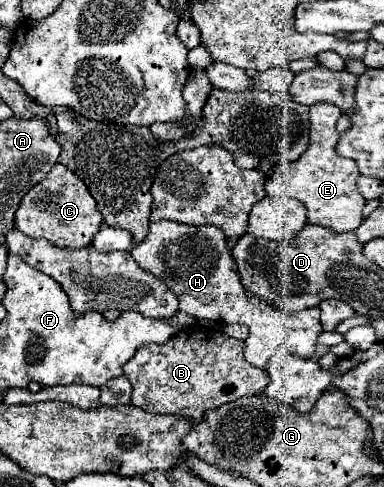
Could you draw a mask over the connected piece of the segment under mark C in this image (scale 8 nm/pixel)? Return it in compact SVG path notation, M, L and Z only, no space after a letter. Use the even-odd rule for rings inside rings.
M62 163L54 165L52 171L34 185L24 199L20 201L20 207L16 211L16 229L20 229L28 237L44 237L56 247L66 249L82 249L88 247L94 239L94 235L100 231L102 215L96 209L96 201L90 195L88 187L80 181L78 175L74 175L68 167Z

